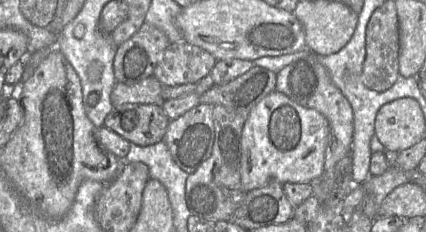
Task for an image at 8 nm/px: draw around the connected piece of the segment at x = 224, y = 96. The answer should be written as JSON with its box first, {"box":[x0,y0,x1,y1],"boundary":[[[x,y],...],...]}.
{"box":[200,66,276,116],"boundary":[[[254,66],[224,85],[214,85],[200,96],[200,103],[222,105],[228,110],[248,116],[258,102],[276,90],[276,82],[276,73]]]}

